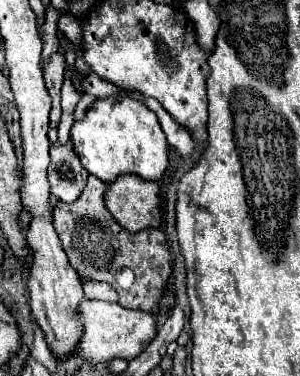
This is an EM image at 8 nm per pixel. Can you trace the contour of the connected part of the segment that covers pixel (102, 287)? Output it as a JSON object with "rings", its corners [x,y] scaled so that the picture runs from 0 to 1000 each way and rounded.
{"rings":[[[290,750],[277,755],[277,782],[290,798],[350,798],[350,803],[390,803],[390,777],[377,761],[350,750]]]}

